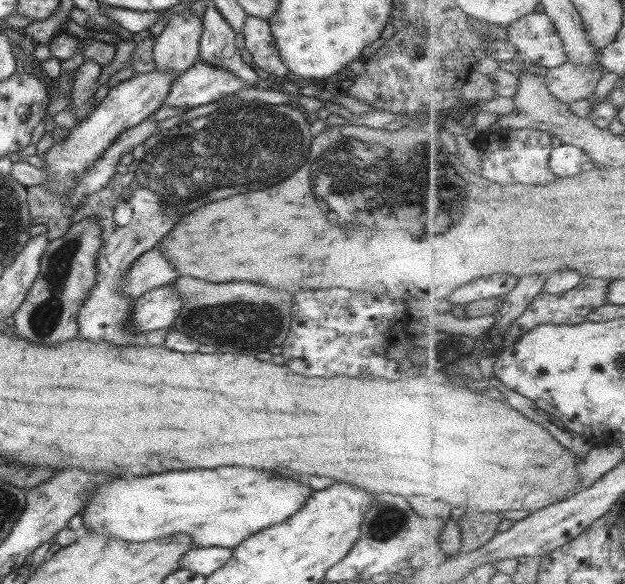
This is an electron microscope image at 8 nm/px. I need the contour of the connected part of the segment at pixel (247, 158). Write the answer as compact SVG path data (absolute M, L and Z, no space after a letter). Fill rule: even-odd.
M255 99L237 100L224 103L215 111L209 112L203 117L197 117L195 120L190 120L189 123L181 122L179 125L166 131L155 131L155 133L149 135L145 141L142 141L141 144L137 145L131 153L133 155L133 161L131 161L127 166L126 174L118 174L116 172L103 189L100 189L95 193L90 193L83 199L80 199L82 202L78 207L76 207L74 213L70 216L71 224L85 218L91 218L102 227L100 235L101 247L99 248L96 261L96 268L98 269L96 273L97 282L93 287L91 287L89 294L87 294L87 300L85 300L79 308L77 314L77 337L92 342L104 341L113 344L114 346L121 347L143 344L143 335L140 335L138 331L132 331L132 329L128 329L128 327L126 327L126 321L130 314L130 305L133 301L132 299L125 298L125 296L121 296L121 294L119 294L119 290L117 290L120 279L123 277L125 271L128 270L128 267L131 266L133 261L135 261L142 253L145 253L145 251L155 247L158 242L157 239L159 239L161 235L165 235L165 231L169 231L169 227L173 227L173 223L175 223L181 215L187 215L189 211L197 209L197 205L201 207L201 205L205 205L205 203L209 203L209 201L217 201L217 199L223 199L223 197L229 197L229 195L235 195L235 193L241 193L241 191L261 191L261 189L267 189L267 187L271 187L271 185L281 183L282 181L285 181L289 175L293 175L293 173L295 173L295 169L299 169L308 157L310 141L312 140L312 137L309 134L309 126L310 125L306 122L303 110L299 107L295 107L294 105L272 105Z

